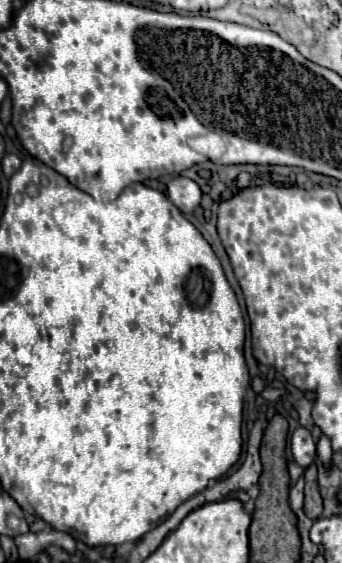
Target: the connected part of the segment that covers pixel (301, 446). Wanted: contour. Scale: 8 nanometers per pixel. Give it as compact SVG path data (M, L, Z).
M298 427L292 433L292 455L300 467L308 467L316 457L316 445L308 429Z

